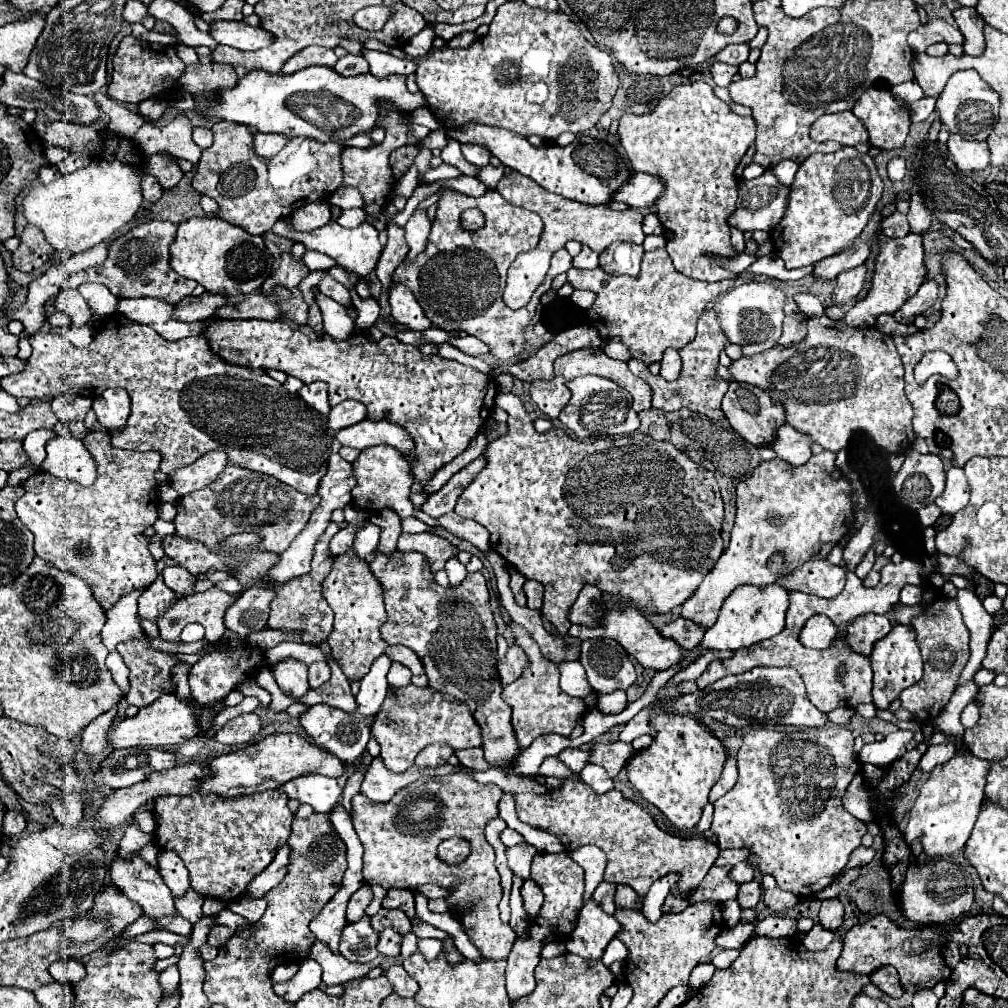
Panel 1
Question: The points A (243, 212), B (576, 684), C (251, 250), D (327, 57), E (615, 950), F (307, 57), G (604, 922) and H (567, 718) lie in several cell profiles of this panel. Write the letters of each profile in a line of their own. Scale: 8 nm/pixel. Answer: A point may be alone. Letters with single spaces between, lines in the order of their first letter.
A
B
C
D F
E
G
H

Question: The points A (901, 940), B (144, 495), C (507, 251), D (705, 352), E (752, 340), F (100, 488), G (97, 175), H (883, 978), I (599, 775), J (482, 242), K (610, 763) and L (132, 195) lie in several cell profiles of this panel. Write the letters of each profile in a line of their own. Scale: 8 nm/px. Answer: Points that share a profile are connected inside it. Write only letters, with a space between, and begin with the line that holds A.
A
B F
C J
D
E
G L
H
I
K

